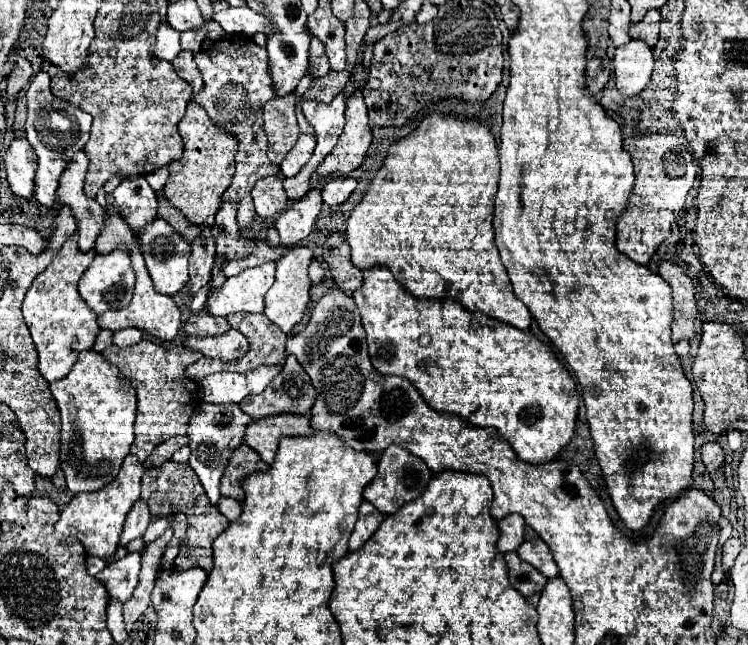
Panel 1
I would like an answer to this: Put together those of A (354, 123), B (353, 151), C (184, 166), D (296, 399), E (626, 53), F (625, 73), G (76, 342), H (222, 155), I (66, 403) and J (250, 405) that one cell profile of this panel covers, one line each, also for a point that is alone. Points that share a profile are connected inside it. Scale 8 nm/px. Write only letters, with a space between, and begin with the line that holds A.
A B
C H
D J
E F
G
I

